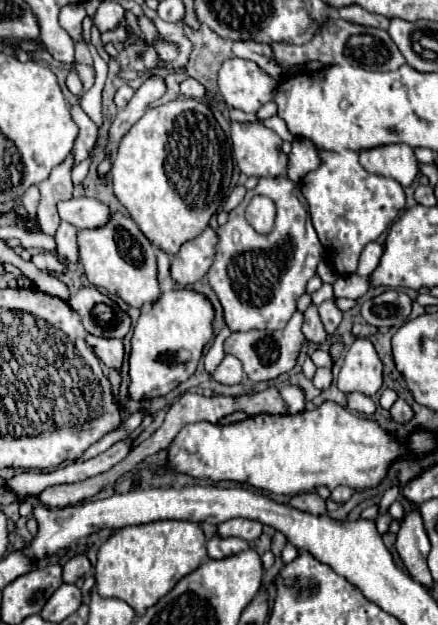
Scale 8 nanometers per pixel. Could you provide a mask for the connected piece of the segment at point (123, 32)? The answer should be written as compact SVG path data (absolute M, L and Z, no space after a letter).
M119 25L119 27L111 29L111 31L101 33L101 41L103 41L103 43L113 43L113 45L117 45L117 43L123 45L123 43L129 41L129 31L127 31L125 25Z

